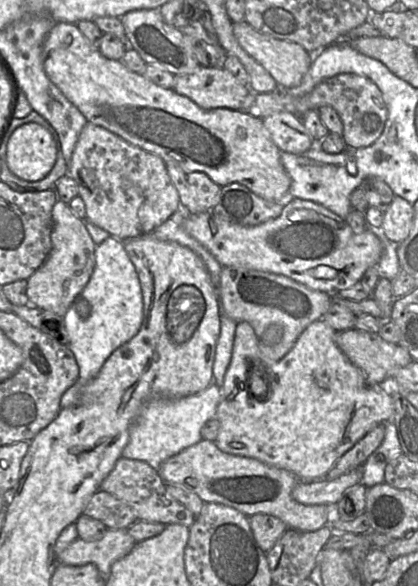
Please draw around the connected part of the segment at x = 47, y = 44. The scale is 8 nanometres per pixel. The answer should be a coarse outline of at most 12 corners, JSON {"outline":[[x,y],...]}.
{"outline":[[57,22],[44,71],[90,123],[284,203],[261,118],[205,110]]}

